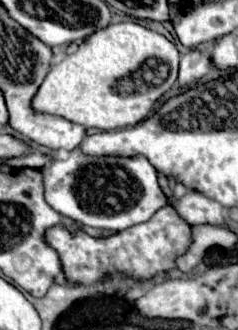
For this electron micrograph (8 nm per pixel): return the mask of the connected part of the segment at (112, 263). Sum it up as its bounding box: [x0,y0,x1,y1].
[45,206,193,286]

